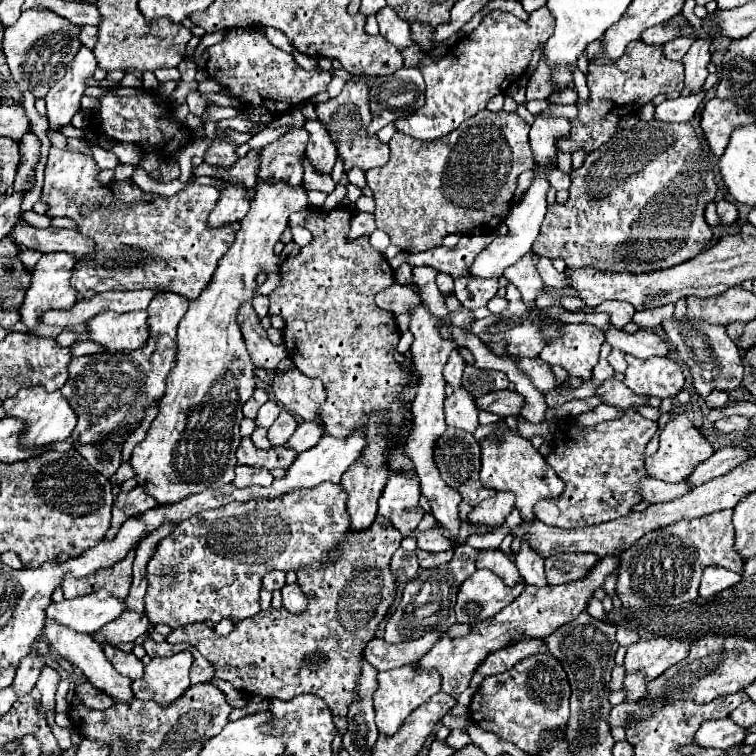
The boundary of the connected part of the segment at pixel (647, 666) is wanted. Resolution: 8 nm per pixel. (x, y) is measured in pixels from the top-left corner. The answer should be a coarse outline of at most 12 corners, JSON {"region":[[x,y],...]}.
{"region":[[640,638],[628,646],[626,672],[654,680],[684,660],[694,642]]}

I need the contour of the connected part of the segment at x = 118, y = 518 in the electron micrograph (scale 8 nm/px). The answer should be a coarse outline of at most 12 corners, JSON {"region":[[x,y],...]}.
{"region":[[140,486],[114,498],[106,538],[118,534],[126,518],[158,506]]}

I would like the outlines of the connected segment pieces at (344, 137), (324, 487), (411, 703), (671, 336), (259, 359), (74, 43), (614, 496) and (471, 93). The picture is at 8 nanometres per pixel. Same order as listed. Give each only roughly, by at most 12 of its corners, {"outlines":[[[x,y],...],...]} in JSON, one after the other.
{"outlines":[[[350,78],[316,106],[344,170],[370,170],[390,158],[388,144],[366,138],[368,84]],[[330,482],[194,514],[148,562],[172,630],[260,612],[350,530]],[[418,664],[378,672],[376,726],[396,734],[440,690]],[[698,318],[660,326],[698,394],[734,390],[744,366],[724,326]],[[250,302],[240,324],[254,366],[272,372],[288,356],[268,340]],[[24,10],[2,48],[16,84],[36,98],[62,78],[80,26]],[[614,378],[596,396],[624,414],[566,426],[544,460],[564,482],[534,516],[584,528],[642,502],[658,424]],[[490,12],[442,60],[412,44],[426,106],[394,122],[418,140],[450,134],[504,94],[554,30]]]}

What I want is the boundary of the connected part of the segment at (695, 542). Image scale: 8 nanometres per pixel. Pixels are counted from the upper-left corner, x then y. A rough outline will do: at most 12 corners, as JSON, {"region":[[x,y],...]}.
{"region":[[732,510],[674,522],[620,554],[628,608],[698,598],[702,570],[738,574]]}

